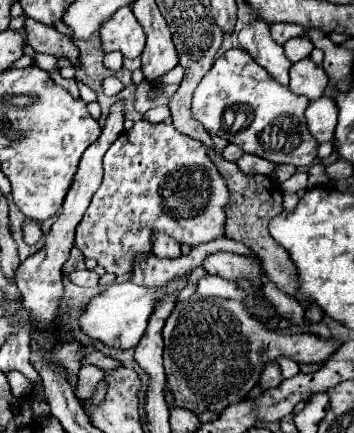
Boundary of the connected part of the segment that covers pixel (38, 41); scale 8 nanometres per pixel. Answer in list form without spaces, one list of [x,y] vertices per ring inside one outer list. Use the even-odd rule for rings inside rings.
[[[26,18],[24,28],[28,30],[28,42],[36,52],[50,54],[54,58],[66,58],[74,66],[80,66],[80,62],[78,62],[80,52],[78,52],[76,44],[68,36],[64,36],[56,28],[44,26],[44,24],[40,24],[40,22],[32,20],[32,18]]]

